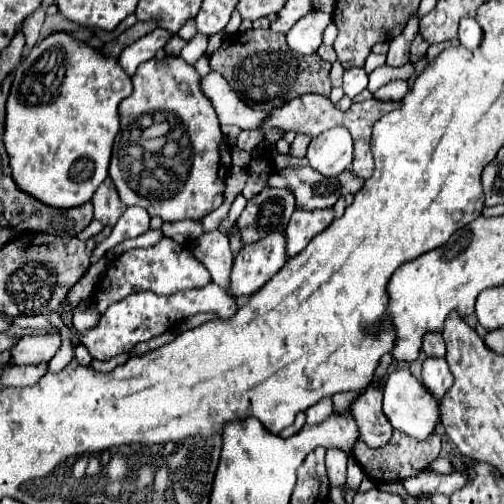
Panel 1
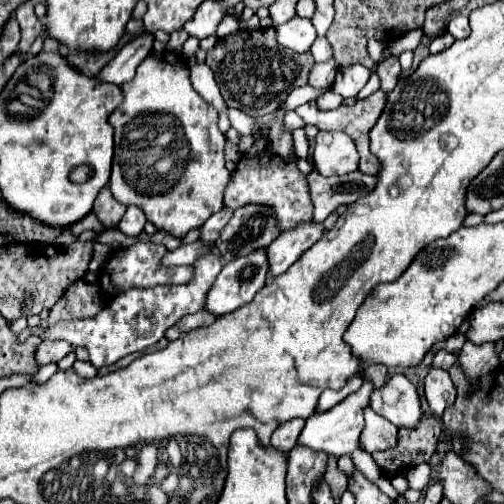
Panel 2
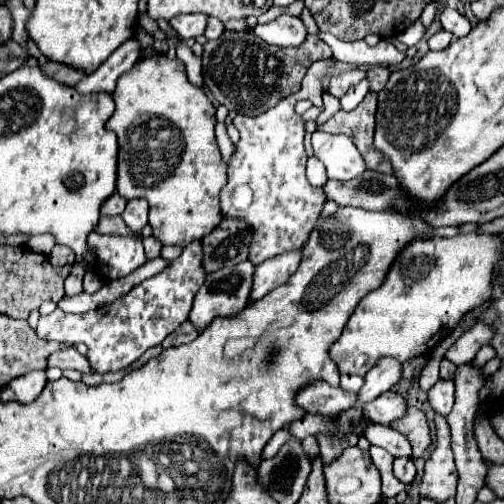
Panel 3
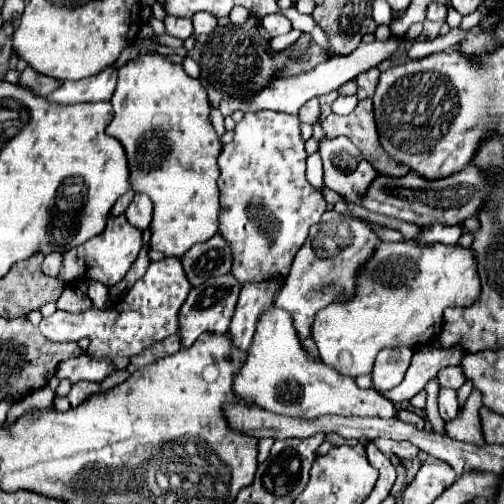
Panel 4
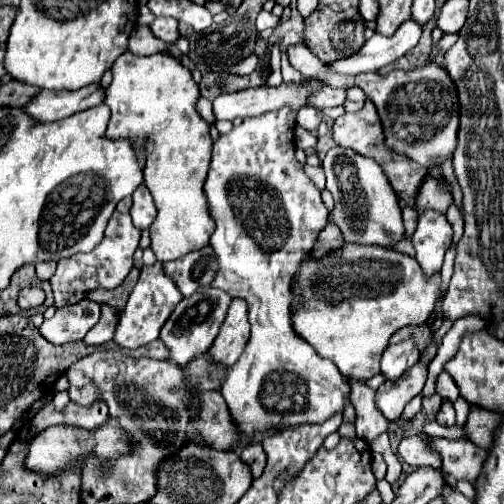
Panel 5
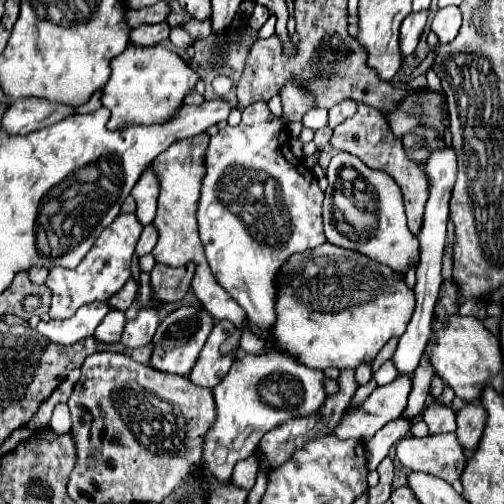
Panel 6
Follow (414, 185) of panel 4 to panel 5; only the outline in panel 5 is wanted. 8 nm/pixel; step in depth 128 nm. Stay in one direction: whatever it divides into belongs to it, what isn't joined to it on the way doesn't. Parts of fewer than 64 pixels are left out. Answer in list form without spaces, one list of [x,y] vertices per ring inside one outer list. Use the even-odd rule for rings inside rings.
[[[428,174],[416,196],[414,196],[414,204],[412,210],[416,210],[418,214],[424,214],[428,210],[446,214],[446,210],[454,204],[454,192],[452,192],[452,184],[444,178],[444,176],[432,176]]]

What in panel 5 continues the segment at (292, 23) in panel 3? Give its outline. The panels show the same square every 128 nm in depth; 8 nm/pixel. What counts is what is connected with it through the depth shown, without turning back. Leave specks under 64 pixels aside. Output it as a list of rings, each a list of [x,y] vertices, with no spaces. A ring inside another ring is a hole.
[[[262,10],[262,12],[258,14],[256,28],[258,28],[260,32],[266,30],[266,28],[276,28],[276,26],[280,26],[280,18],[278,18],[278,16],[274,16],[272,12],[266,12],[266,10]]]

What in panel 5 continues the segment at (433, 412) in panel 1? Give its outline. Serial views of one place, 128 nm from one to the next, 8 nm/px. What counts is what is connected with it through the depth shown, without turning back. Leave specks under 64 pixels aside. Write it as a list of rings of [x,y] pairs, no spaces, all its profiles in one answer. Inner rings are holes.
[[[276,110],[276,112],[266,112],[260,116],[252,116],[252,118],[244,118],[244,122],[240,126],[234,126],[228,134],[222,134],[212,148],[212,162],[210,162],[210,172],[204,184],[206,196],[208,196],[208,206],[210,206],[210,214],[216,220],[216,230],[210,238],[210,246],[214,248],[216,256],[218,256],[218,274],[216,280],[212,282],[212,286],[228,292],[232,298],[244,298],[248,302],[248,318],[250,318],[250,326],[252,326],[252,336],[248,340],[246,350],[242,352],[242,356],[238,358],[238,362],[228,370],[228,376],[222,384],[222,396],[234,416],[234,420],[240,424],[240,428],[244,430],[246,436],[252,436],[252,432],[256,430],[264,430],[268,426],[298,426],[298,424],[318,424],[328,420],[330,416],[334,416],[336,412],[342,412],[346,406],[346,400],[350,398],[350,382],[348,378],[342,376],[340,370],[336,370],[336,364],[332,364],[332,360],[328,358],[320,358],[316,354],[316,350],[296,334],[296,330],[292,328],[292,298],[290,298],[290,290],[292,290],[292,282],[294,282],[294,274],[298,272],[302,260],[308,256],[318,232],[324,228],[324,224],[328,222],[328,210],[322,202],[320,190],[314,186],[314,182],[306,176],[302,162],[296,160],[296,146],[294,146],[294,114],[290,110]]]

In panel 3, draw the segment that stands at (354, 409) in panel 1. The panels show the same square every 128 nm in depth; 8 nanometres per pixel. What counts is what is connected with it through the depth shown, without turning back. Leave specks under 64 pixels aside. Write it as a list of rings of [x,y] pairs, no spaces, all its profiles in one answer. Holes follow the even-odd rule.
[[[368,422],[364,436],[368,438],[368,442],[372,446],[384,448],[392,456],[406,456],[406,458],[410,456],[410,442],[404,438],[404,434],[396,432],[390,426],[378,426],[378,424]]]

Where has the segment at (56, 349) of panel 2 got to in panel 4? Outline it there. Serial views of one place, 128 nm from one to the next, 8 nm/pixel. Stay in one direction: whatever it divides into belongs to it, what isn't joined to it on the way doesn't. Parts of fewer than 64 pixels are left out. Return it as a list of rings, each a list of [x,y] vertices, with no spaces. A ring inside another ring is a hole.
[[[84,354],[84,356],[64,360],[64,364],[60,364],[60,368],[56,370],[56,376],[70,378],[72,382],[78,382],[78,380],[96,380],[98,382],[98,380],[104,380],[104,376],[108,376],[110,372],[114,372],[114,366],[110,362],[92,360]]]

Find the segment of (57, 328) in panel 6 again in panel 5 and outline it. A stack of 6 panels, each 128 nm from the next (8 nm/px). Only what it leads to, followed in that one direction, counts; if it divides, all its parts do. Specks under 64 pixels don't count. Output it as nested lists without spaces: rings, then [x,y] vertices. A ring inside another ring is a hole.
[[[80,300],[80,304],[58,308],[50,320],[44,320],[38,328],[44,338],[52,344],[68,344],[78,342],[86,336],[86,332],[98,322],[100,304],[92,300]]]

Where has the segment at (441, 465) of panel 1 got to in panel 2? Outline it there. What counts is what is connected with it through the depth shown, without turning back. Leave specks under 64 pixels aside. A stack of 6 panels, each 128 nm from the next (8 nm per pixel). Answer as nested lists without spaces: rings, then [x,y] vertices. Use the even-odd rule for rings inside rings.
[[[420,464],[416,468],[412,468],[412,472],[408,472],[408,482],[410,482],[410,488],[412,490],[422,490],[428,486],[430,482],[430,476],[432,476],[432,466],[430,464]]]

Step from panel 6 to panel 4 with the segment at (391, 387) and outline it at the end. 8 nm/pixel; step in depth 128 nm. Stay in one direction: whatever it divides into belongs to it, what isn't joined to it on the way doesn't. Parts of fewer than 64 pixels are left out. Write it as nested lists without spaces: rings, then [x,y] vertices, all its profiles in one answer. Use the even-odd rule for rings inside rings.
[[[422,346],[414,352],[410,368],[402,380],[400,386],[384,392],[388,400],[394,404],[410,400],[416,396],[432,378],[436,378],[438,370],[444,366],[460,366],[460,360],[464,360],[466,350],[462,346],[452,348],[434,348],[434,346]]]

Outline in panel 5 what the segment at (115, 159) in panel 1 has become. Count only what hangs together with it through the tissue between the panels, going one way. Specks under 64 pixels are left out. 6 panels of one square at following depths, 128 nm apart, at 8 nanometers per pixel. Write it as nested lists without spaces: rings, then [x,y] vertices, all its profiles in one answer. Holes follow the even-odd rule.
[[[124,52],[112,66],[112,84],[106,88],[104,104],[112,110],[112,118],[106,130],[110,140],[126,138],[132,142],[136,150],[146,152],[146,166],[144,166],[144,184],[154,196],[158,216],[150,226],[152,250],[160,262],[176,260],[192,250],[200,250],[208,244],[214,232],[214,220],[208,212],[208,198],[204,196],[204,180],[208,174],[210,164],[210,124],[198,114],[196,102],[200,98],[200,88],[192,80],[190,70],[186,70],[178,58],[168,54],[150,54],[150,56],[136,56],[132,52]],[[144,142],[152,142],[152,150],[146,150]]]

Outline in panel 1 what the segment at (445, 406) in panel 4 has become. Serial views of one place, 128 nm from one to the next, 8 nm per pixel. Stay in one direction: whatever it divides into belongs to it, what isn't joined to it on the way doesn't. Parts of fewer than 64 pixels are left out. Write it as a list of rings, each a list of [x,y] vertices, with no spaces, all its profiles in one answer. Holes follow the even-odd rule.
[[[428,356],[422,364],[422,382],[434,396],[442,398],[444,392],[452,386],[454,376],[452,376],[444,358]]]

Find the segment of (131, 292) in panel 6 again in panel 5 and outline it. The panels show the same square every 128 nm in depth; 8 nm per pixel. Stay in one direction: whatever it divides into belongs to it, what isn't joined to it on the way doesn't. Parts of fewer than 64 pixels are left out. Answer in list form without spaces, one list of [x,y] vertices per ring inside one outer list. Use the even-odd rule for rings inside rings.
[[[132,268],[130,274],[128,274],[128,278],[124,280],[124,284],[120,288],[116,288],[116,290],[92,290],[86,298],[94,300],[98,304],[108,304],[114,310],[122,310],[124,304],[126,304],[126,300],[128,300],[128,296],[130,296],[128,292],[134,288],[138,276],[140,276],[140,268]]]

